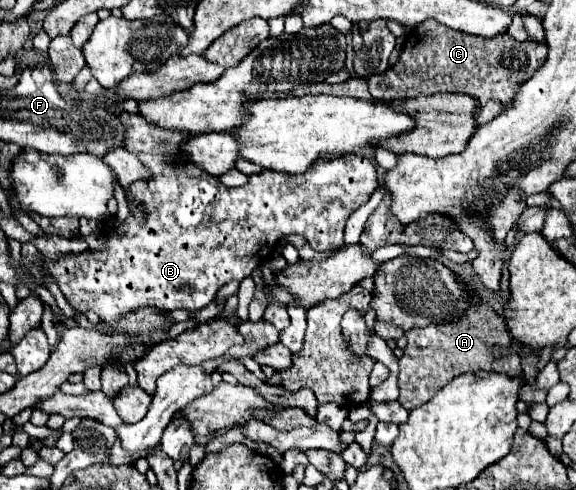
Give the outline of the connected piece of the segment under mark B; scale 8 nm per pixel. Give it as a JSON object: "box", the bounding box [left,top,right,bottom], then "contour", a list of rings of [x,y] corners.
{"box":[20,112,378,324],"contour":[[[126,112],[120,116],[120,120],[128,130],[124,148],[136,154],[150,170],[154,170],[154,180],[134,182],[128,188],[130,194],[126,194],[130,204],[134,202],[142,208],[142,220],[138,220],[132,210],[126,220],[108,218],[104,226],[108,242],[102,250],[88,250],[94,256],[64,254],[54,260],[42,258],[36,262],[24,256],[20,258],[20,264],[32,276],[34,284],[46,286],[46,278],[52,278],[72,308],[82,314],[92,310],[106,324],[116,324],[124,314],[136,312],[146,306],[160,312],[202,310],[216,298],[216,292],[224,284],[250,276],[252,270],[260,266],[272,250],[276,250],[276,244],[284,234],[304,236],[308,244],[318,252],[338,250],[344,246],[342,236],[346,220],[356,208],[366,204],[372,192],[378,188],[374,164],[360,154],[330,158],[330,162],[314,162],[314,166],[306,170],[306,174],[282,174],[274,170],[262,170],[260,174],[254,174],[254,184],[226,188],[216,176],[202,172],[194,164],[172,166],[164,160],[166,156],[178,156],[180,146],[190,138],[188,134],[162,130],[148,124],[144,118],[138,118],[138,114]]]}

